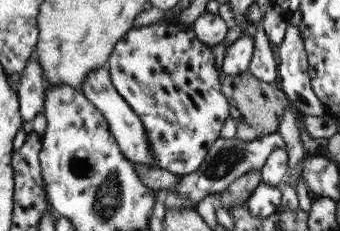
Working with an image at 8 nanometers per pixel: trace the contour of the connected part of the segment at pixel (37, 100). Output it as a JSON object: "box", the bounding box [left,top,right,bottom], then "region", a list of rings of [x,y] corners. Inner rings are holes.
{"box":[19,57,46,123],"region":[[[36,57],[30,59],[28,67],[20,76],[19,108],[23,121],[30,123],[33,117],[42,113],[45,104],[46,83]]]}

